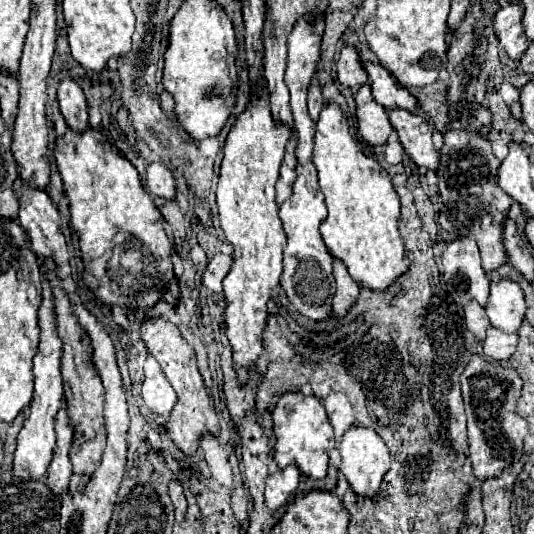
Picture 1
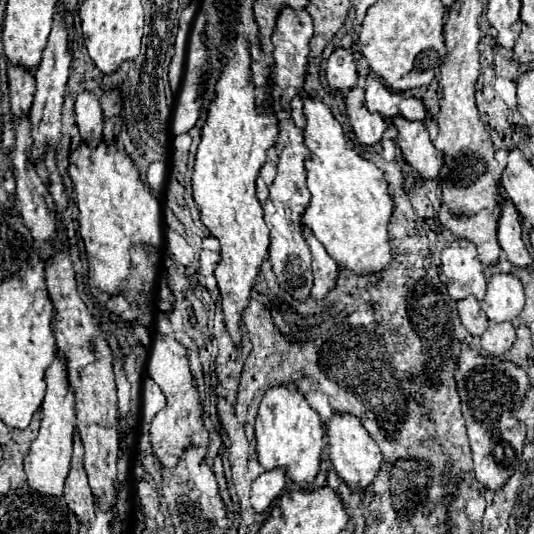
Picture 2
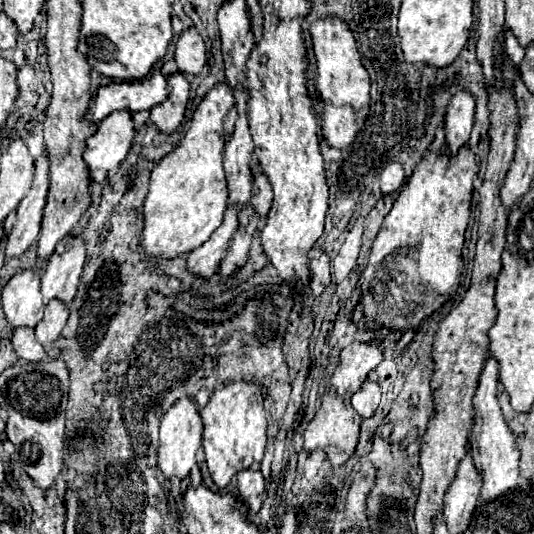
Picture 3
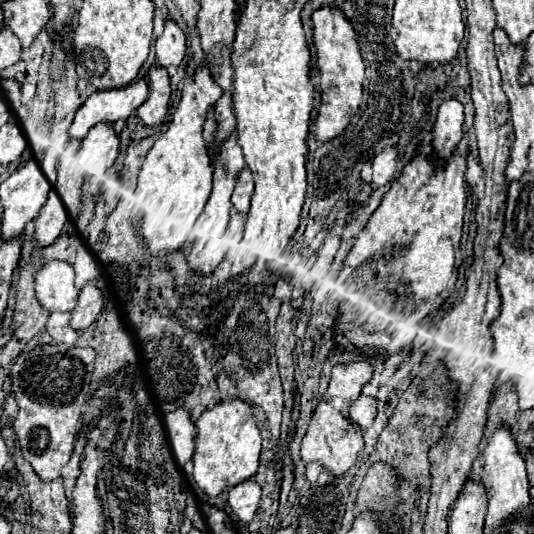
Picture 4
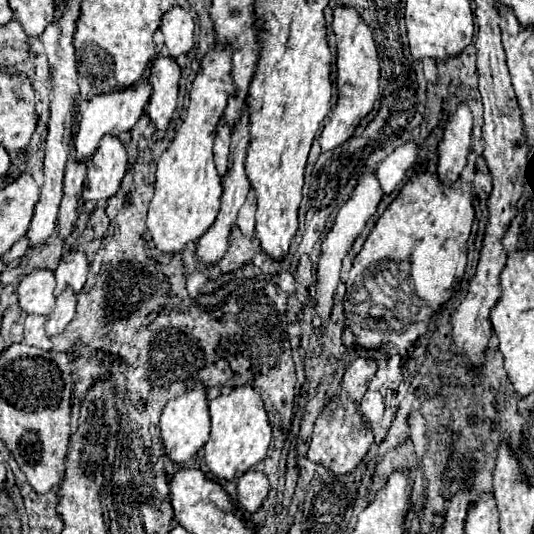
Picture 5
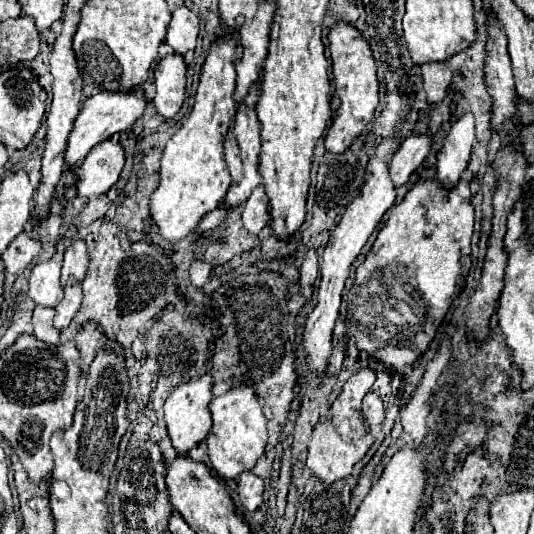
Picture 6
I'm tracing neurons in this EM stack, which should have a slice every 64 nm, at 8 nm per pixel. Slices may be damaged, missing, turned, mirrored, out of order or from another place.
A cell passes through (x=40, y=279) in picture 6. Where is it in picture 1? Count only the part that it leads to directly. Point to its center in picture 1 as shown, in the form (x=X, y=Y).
(x=505, y=310)

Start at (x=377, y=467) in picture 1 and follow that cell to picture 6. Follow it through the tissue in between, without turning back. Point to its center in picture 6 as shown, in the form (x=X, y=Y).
(x=188, y=417)

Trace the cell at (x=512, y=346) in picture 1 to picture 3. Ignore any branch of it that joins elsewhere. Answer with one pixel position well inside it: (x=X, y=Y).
(x=23, y=341)

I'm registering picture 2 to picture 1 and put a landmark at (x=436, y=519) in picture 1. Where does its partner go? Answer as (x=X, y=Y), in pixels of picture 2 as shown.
(x=434, y=525)

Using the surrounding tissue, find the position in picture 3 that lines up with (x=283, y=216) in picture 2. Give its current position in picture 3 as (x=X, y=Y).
(x=244, y=221)

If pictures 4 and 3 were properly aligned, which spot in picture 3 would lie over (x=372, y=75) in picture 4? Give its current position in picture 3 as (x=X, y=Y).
(x=379, y=84)

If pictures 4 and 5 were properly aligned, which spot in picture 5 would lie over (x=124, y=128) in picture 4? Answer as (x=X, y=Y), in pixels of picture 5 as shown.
(x=133, y=136)

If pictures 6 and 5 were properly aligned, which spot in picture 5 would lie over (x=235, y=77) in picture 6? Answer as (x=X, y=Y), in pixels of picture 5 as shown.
(x=232, y=71)

